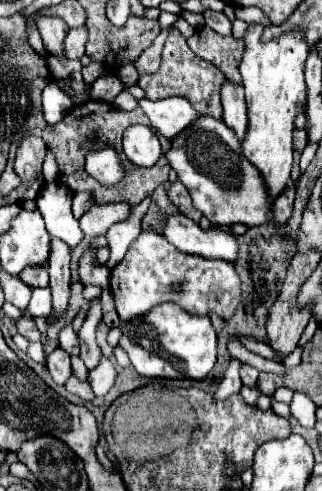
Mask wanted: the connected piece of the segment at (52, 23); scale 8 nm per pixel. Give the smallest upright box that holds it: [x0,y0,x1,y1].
[37,16,69,60]

